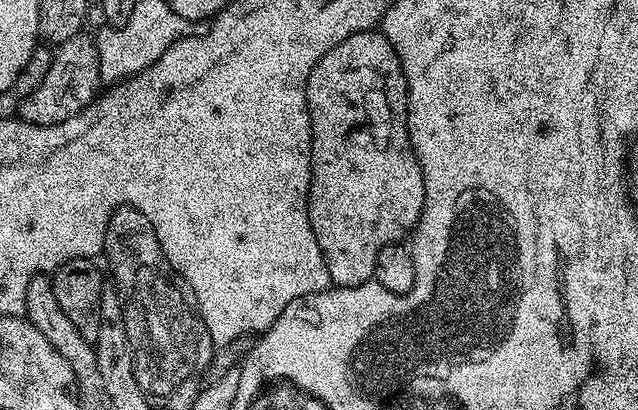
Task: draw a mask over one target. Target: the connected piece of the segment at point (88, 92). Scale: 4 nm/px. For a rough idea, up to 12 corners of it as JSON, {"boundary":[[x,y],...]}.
{"boundary":[[80,35],[52,52],[49,72],[18,116],[56,125],[100,89],[96,42]]}

